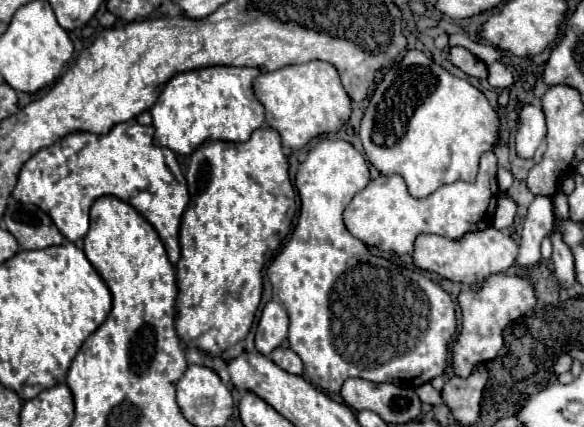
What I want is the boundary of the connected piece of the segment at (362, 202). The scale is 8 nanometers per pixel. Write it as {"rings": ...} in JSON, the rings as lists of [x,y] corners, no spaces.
{"rings":[[[486,151],[480,157],[480,171],[474,183],[456,181],[452,185],[442,185],[438,191],[424,199],[416,199],[408,193],[402,175],[380,175],[350,201],[344,211],[344,223],[348,231],[366,245],[374,245],[380,251],[394,251],[398,255],[412,253],[418,235],[436,233],[446,239],[458,239],[464,233],[492,225],[498,201],[496,171],[498,159],[494,151]]]}

